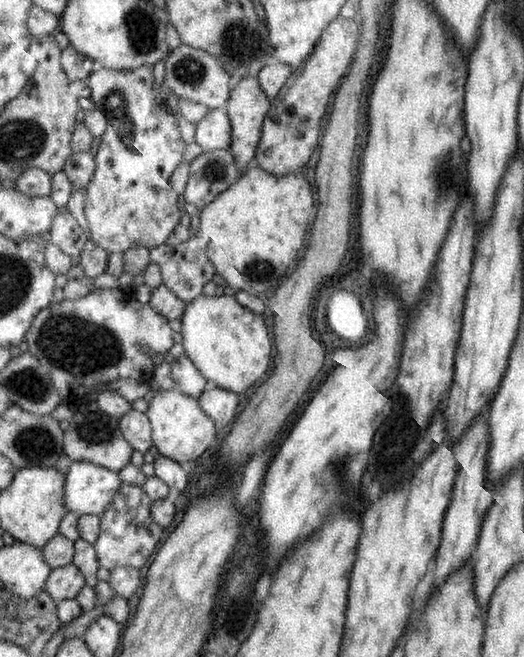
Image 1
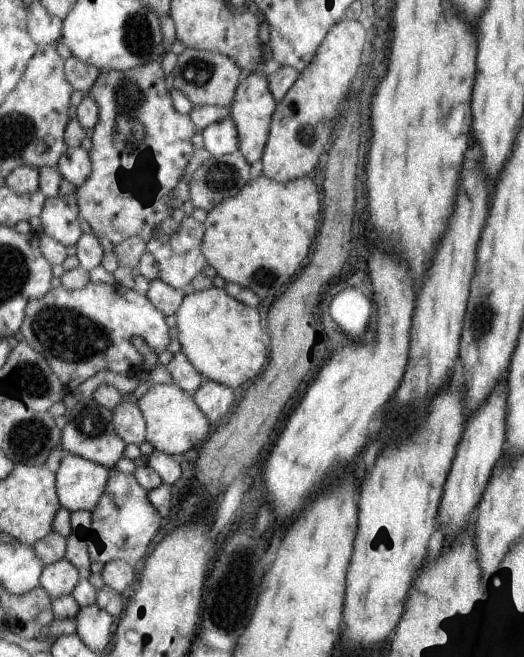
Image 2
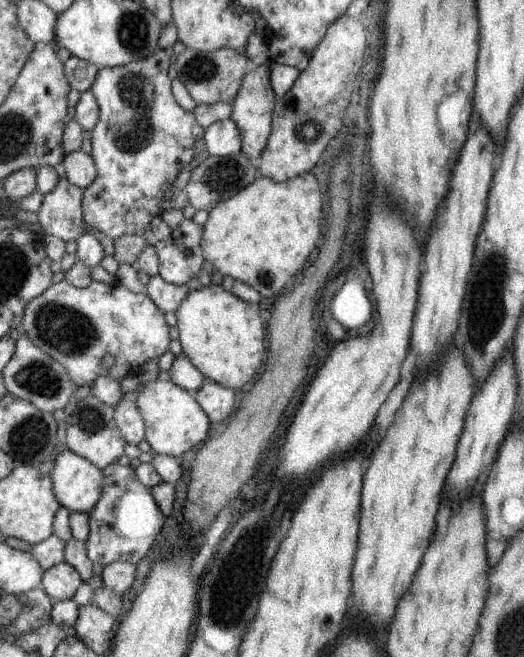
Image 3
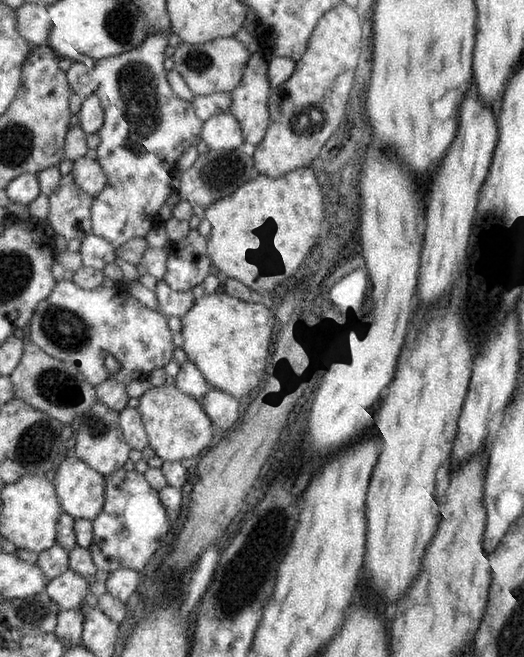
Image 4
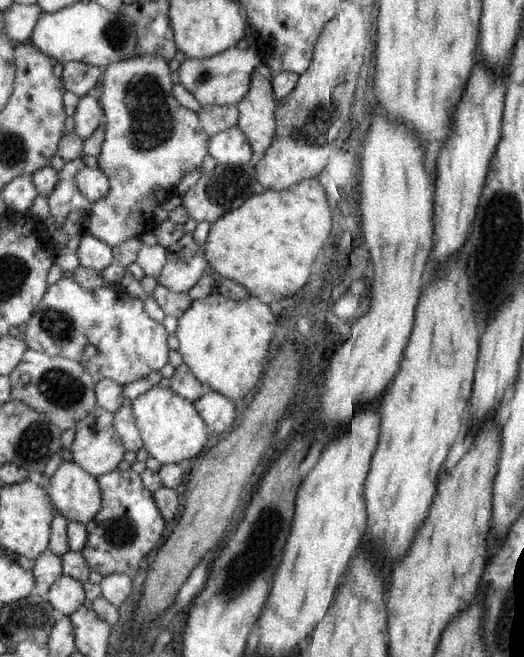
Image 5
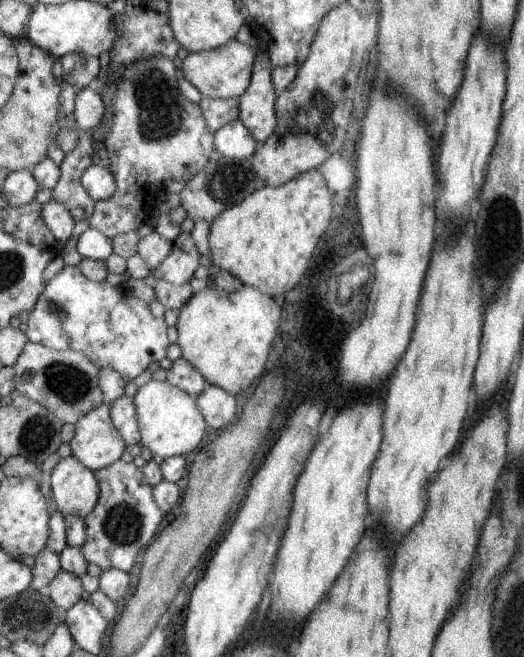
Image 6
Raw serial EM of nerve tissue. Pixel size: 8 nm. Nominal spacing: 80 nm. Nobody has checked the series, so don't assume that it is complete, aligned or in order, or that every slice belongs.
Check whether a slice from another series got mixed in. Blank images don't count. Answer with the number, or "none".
none

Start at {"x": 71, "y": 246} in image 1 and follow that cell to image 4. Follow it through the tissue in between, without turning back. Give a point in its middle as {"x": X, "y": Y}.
{"x": 71, "y": 217}

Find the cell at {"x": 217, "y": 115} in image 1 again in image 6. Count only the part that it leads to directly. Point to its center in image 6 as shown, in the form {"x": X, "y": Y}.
{"x": 234, "y": 141}

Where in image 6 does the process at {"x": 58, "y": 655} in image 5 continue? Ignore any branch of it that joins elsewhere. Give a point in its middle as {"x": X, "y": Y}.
{"x": 57, "y": 650}

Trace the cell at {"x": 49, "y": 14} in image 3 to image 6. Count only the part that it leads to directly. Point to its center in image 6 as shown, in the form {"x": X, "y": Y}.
{"x": 12, "y": 16}

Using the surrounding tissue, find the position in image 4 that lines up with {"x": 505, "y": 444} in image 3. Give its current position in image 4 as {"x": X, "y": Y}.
{"x": 501, "y": 438}

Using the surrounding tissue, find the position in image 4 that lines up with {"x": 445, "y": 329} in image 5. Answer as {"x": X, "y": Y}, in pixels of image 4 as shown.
{"x": 441, "y": 330}

